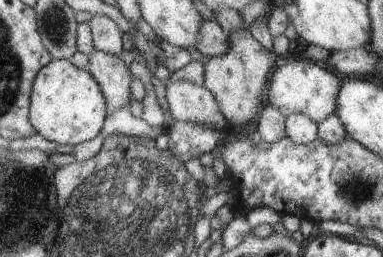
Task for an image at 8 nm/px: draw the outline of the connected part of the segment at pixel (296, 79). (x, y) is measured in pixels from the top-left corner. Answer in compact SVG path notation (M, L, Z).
M300 57L285 58L271 77L271 87L266 101L284 116L301 113L320 124L336 113L338 91L343 82L329 69L323 69L311 61L303 61Z

